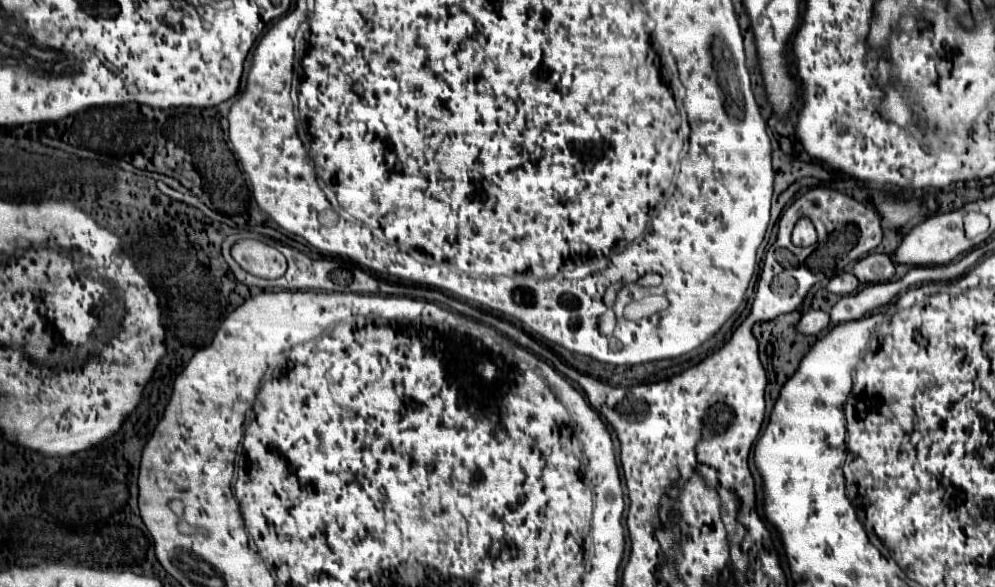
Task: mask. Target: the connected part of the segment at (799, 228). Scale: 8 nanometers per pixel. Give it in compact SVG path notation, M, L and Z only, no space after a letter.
M800 218L792 232L792 244L806 248L806 246L816 244L816 238L818 238L818 234L814 230L814 224L808 218Z

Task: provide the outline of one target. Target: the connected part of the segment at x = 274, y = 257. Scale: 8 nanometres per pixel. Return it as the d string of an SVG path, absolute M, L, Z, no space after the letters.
M238 240L232 258L246 272L262 278L280 278L286 272L286 258L272 246L258 240Z

